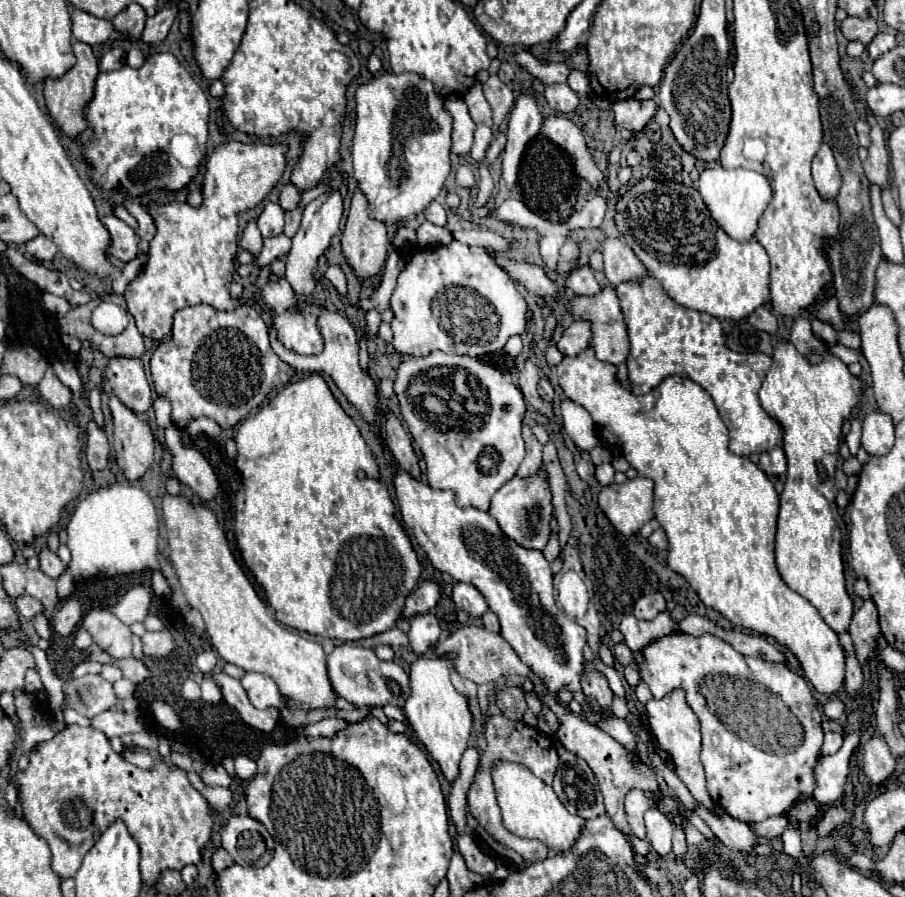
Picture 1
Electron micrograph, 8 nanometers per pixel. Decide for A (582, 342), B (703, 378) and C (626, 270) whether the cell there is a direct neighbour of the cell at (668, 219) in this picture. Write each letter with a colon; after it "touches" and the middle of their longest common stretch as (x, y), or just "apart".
A: apart
B: touches (677, 302)
C: touches (633, 252)

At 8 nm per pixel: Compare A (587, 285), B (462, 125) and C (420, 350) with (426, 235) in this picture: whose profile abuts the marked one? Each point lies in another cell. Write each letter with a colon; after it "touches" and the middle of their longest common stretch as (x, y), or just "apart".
A: apart
B: apart
C: touches (437, 245)

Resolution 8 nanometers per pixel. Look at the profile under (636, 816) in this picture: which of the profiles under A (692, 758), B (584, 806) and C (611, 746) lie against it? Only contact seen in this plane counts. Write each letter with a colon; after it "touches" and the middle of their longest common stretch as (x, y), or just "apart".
A: apart
B: apart
C: touches (624, 807)

